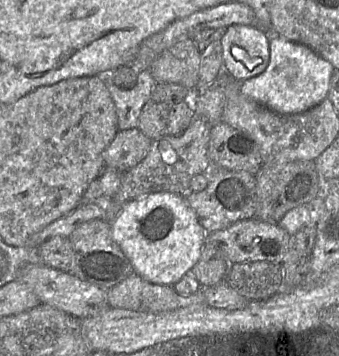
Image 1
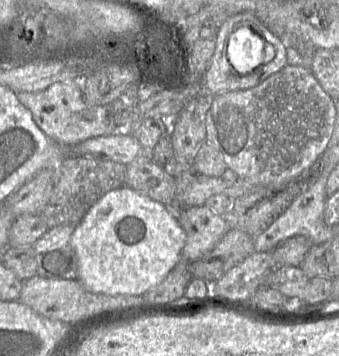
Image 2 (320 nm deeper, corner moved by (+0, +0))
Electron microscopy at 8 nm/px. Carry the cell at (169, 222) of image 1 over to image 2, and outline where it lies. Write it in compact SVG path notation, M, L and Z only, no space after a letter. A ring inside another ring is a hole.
M124 185L104 194L87 211L71 236L71 245L77 257L78 280L89 292L106 295L141 296L160 284L181 259L186 234L171 211Z

